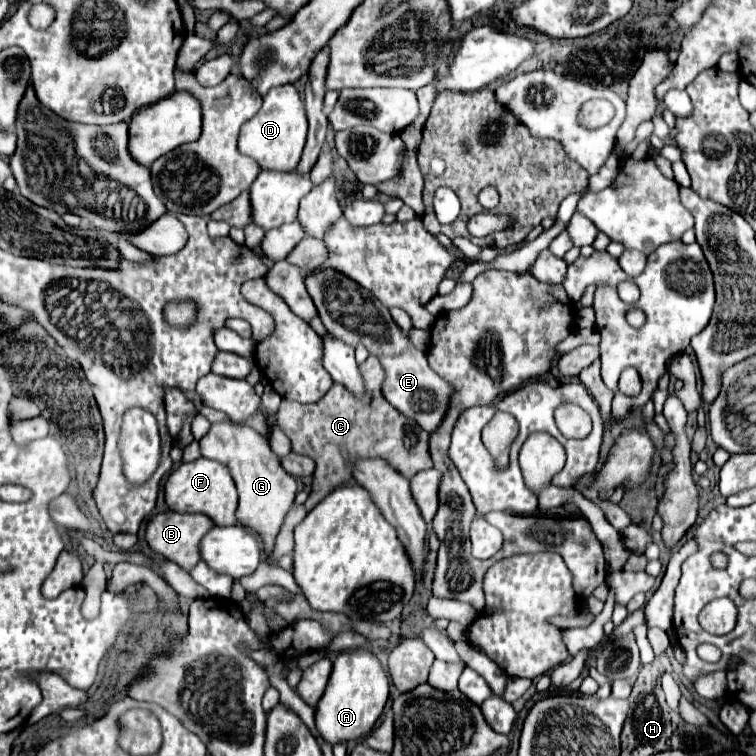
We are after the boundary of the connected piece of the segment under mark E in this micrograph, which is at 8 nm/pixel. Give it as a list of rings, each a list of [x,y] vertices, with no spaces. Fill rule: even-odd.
[[[335,270],[309,274],[305,284],[323,326],[349,346],[365,344],[369,354],[379,358],[381,366],[387,372],[383,386],[385,398],[397,410],[401,410],[403,416],[415,420],[423,430],[433,432],[441,424],[453,388],[443,378],[433,374],[425,354],[417,350],[409,342],[407,334],[393,322],[389,308],[381,306],[381,302],[377,302],[377,298],[373,298],[369,290],[357,286],[357,282],[345,278],[343,274],[337,274]]]

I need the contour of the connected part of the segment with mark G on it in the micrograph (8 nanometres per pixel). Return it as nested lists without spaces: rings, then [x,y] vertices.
[[[219,422],[211,426],[211,430],[199,440],[199,444],[201,444],[201,454],[205,458],[223,462],[231,470],[231,476],[239,492],[237,522],[253,530],[261,538],[265,556],[269,558],[273,554],[273,546],[275,546],[279,528],[287,512],[295,504],[297,480],[283,470],[279,456],[271,450],[269,442],[261,438],[261,434],[257,434],[255,430],[239,428],[229,422]]]

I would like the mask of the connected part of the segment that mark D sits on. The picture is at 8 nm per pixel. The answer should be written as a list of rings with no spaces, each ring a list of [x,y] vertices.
[[[279,86],[263,98],[261,110],[241,126],[239,152],[253,158],[261,170],[293,172],[301,160],[301,152],[307,138],[307,116],[299,92],[289,86]]]

